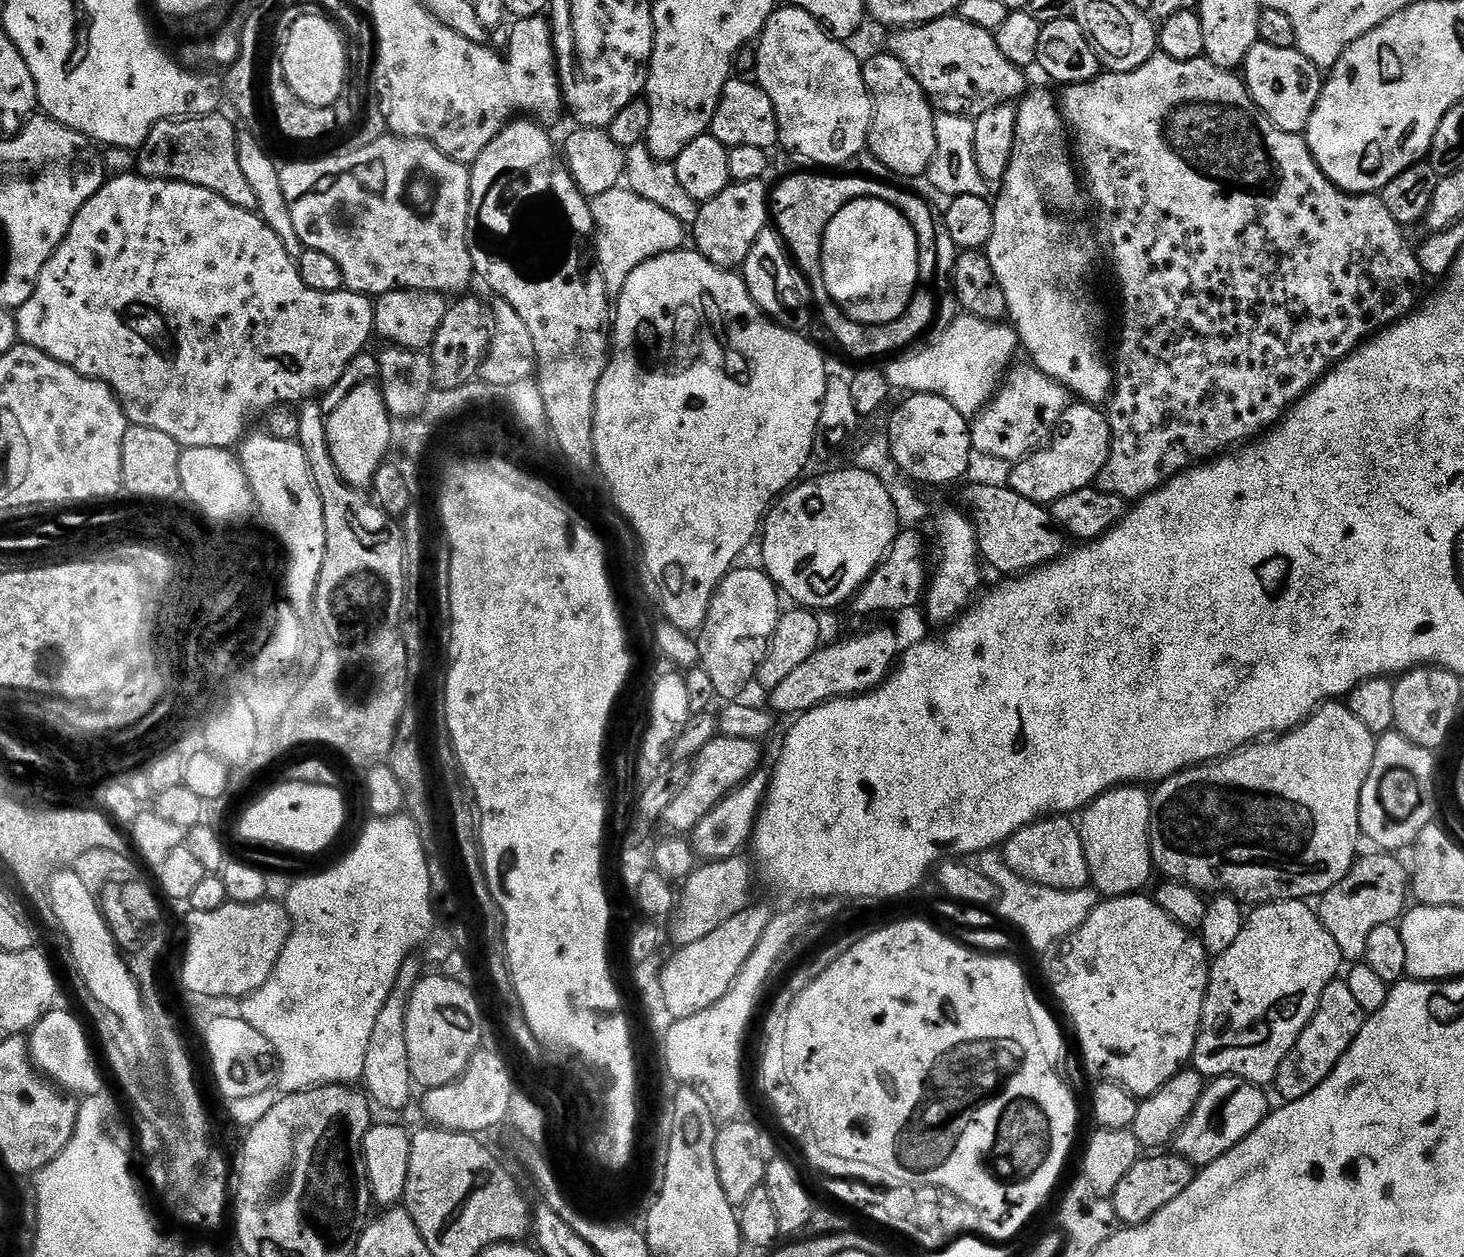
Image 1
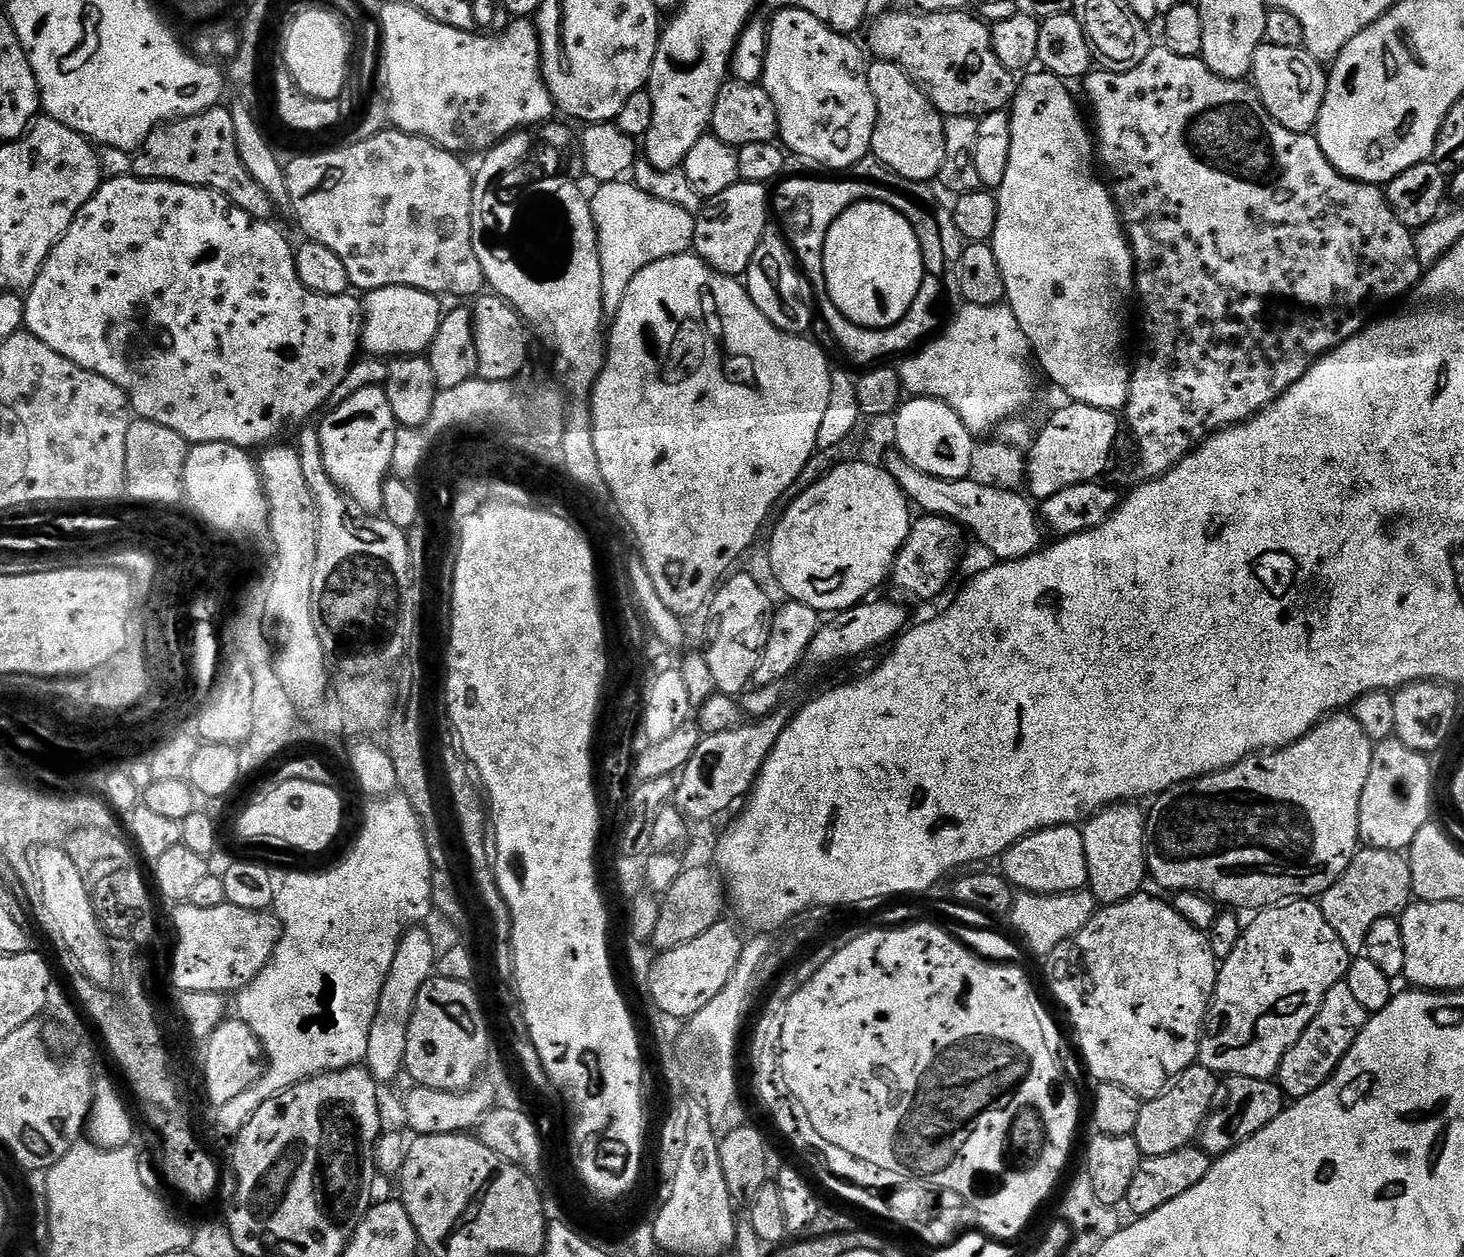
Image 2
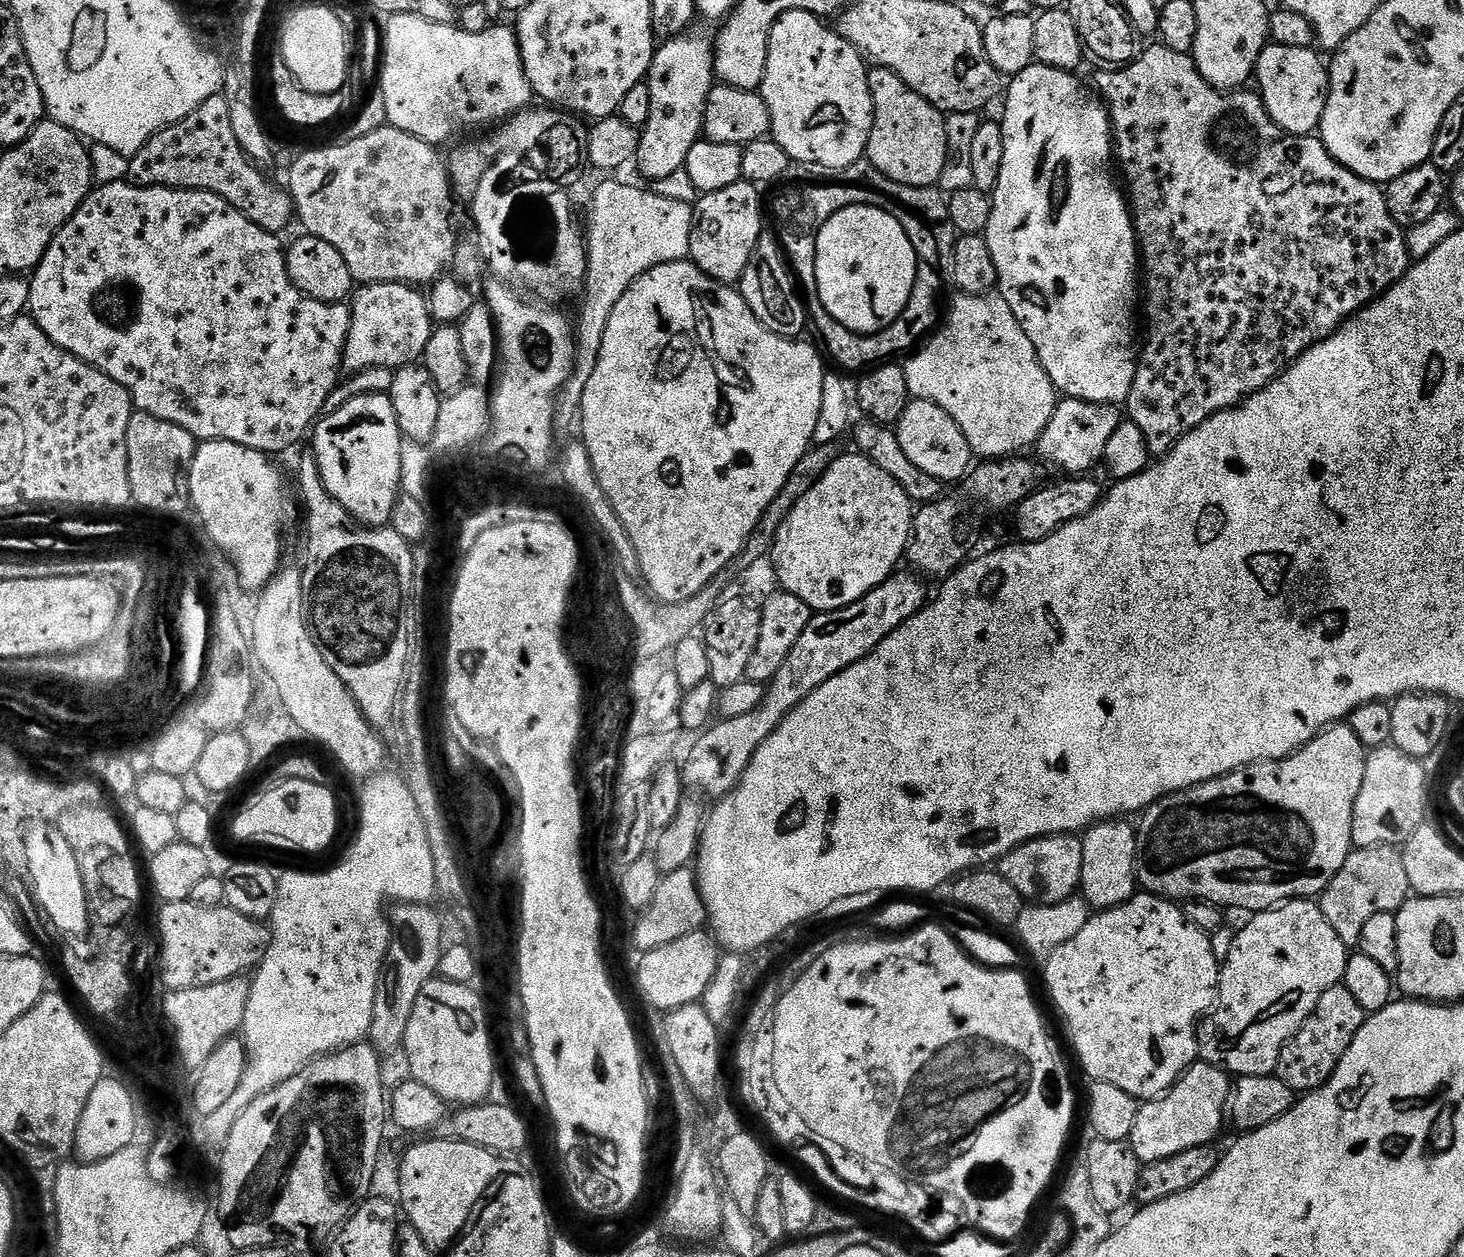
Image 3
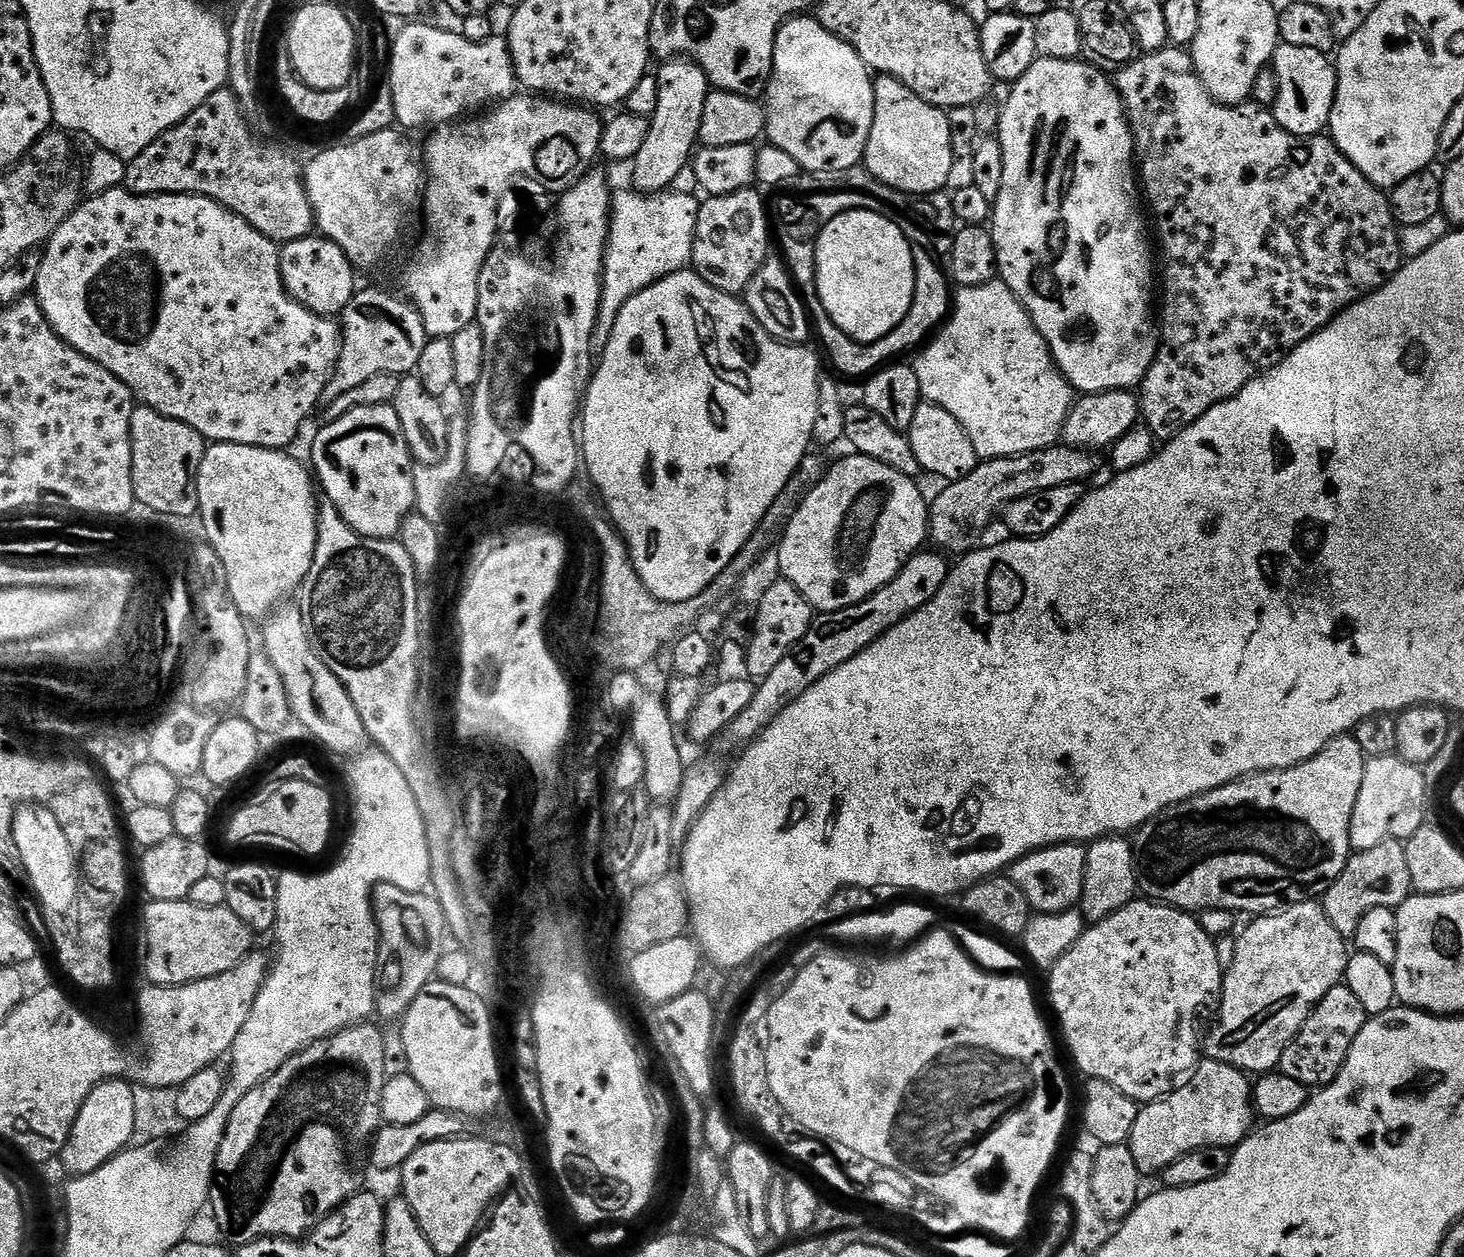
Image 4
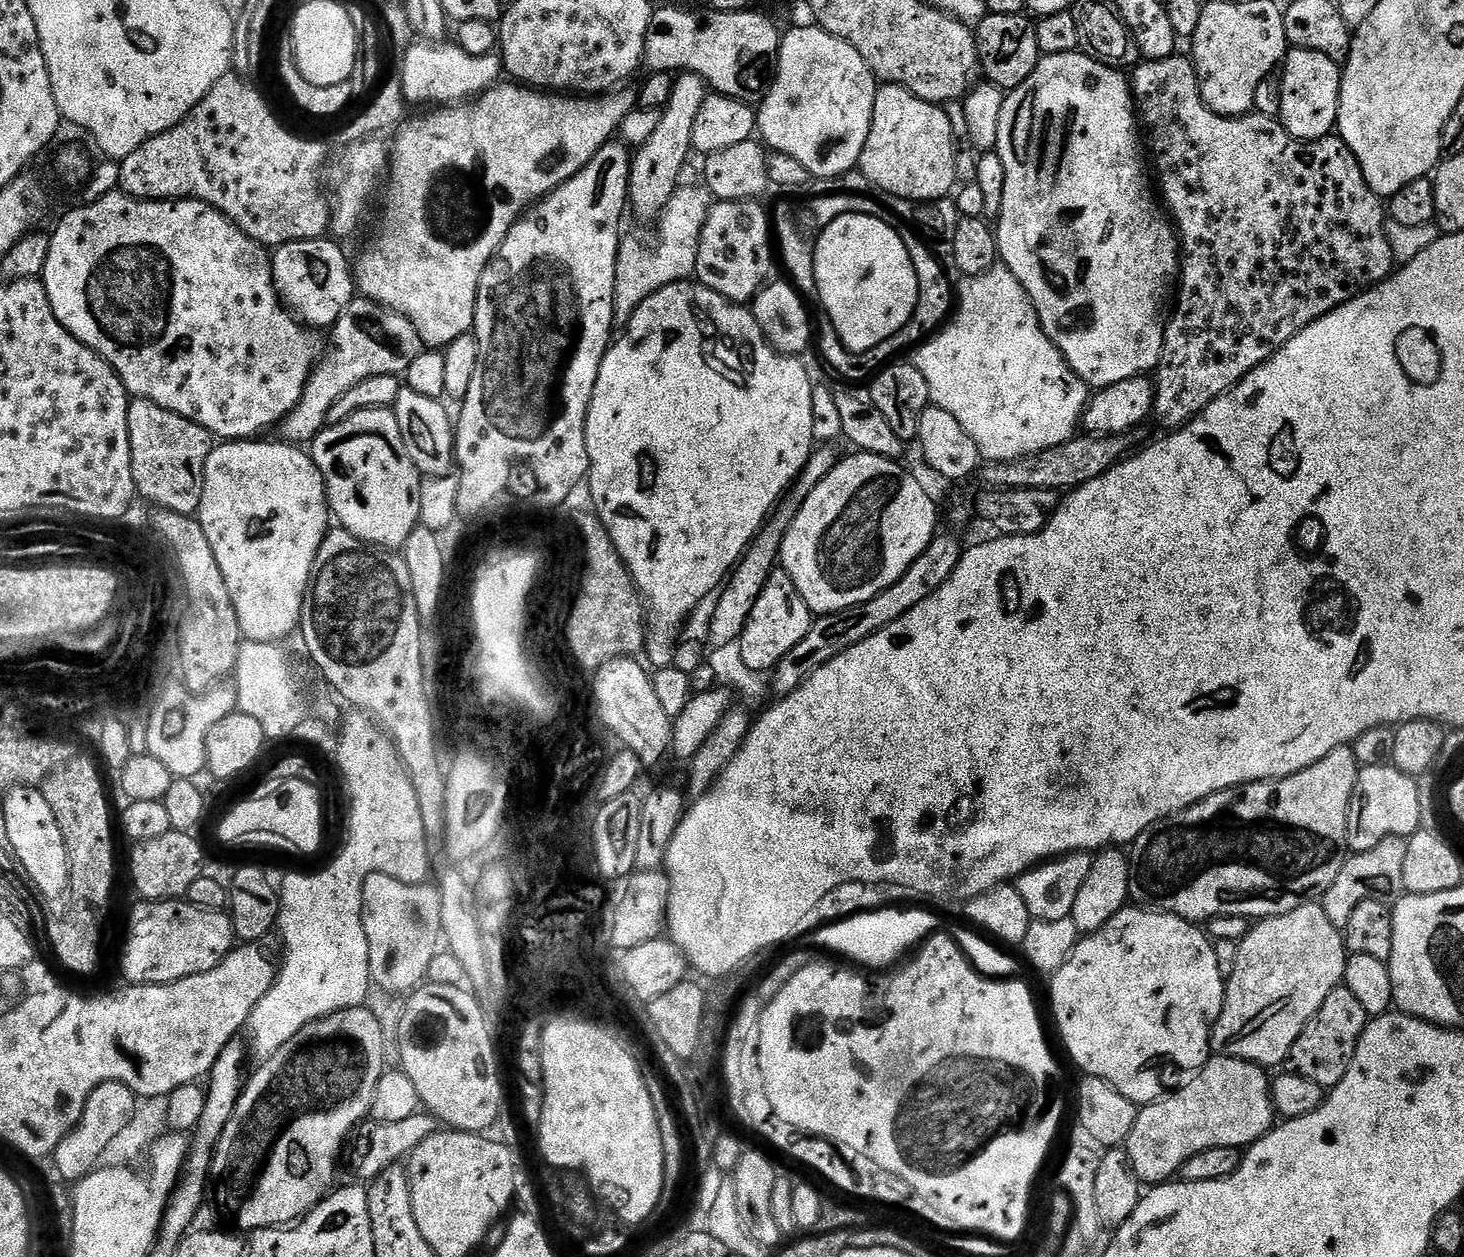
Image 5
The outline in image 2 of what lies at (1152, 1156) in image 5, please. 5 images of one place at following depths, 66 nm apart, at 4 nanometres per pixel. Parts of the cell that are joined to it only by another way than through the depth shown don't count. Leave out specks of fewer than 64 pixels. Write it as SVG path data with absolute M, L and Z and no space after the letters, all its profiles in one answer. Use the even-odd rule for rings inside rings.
M1193 1066L1176 1077L1167 1092L1152 1100L1143 1101L1134 1133L1141 1157L1170 1154L1179 1148L1189 1147L1197 1139L1200 1126L1212 1108L1217 1087L1217 1073L1208 1068Z

